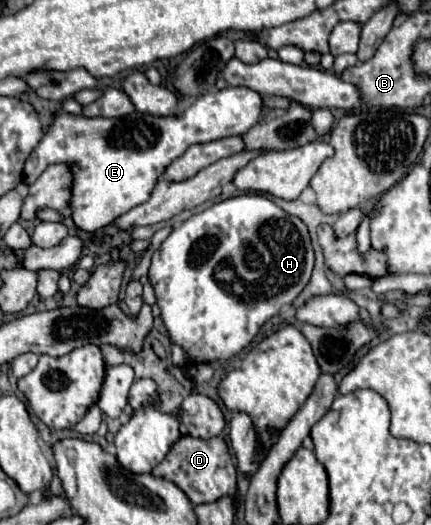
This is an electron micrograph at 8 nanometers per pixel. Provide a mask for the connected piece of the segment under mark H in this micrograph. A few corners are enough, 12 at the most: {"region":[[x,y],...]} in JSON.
{"region":[[221,200],[153,254],[169,338],[241,352],[309,282],[307,226]]}

